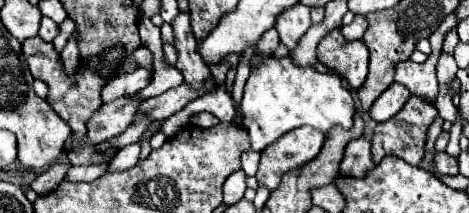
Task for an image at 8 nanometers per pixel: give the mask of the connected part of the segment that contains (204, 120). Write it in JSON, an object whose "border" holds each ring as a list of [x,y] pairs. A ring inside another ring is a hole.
{"border":[[[201,112],[199,114],[195,114],[191,122],[193,122],[193,124],[197,124],[199,128],[211,128],[211,126],[219,124],[219,120],[217,120],[213,114],[209,114],[209,112]]]}

